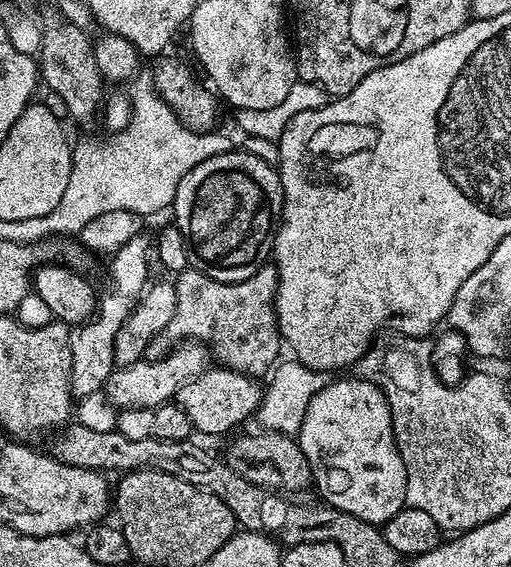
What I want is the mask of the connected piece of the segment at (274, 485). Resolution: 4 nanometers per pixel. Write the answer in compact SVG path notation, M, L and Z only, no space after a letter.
M256 431L246 437L237 437L223 452L223 459L243 479L253 485L259 485L269 491L284 491L289 495L297 495L300 489L313 485L313 472L302 455L301 444L288 433L271 433Z

